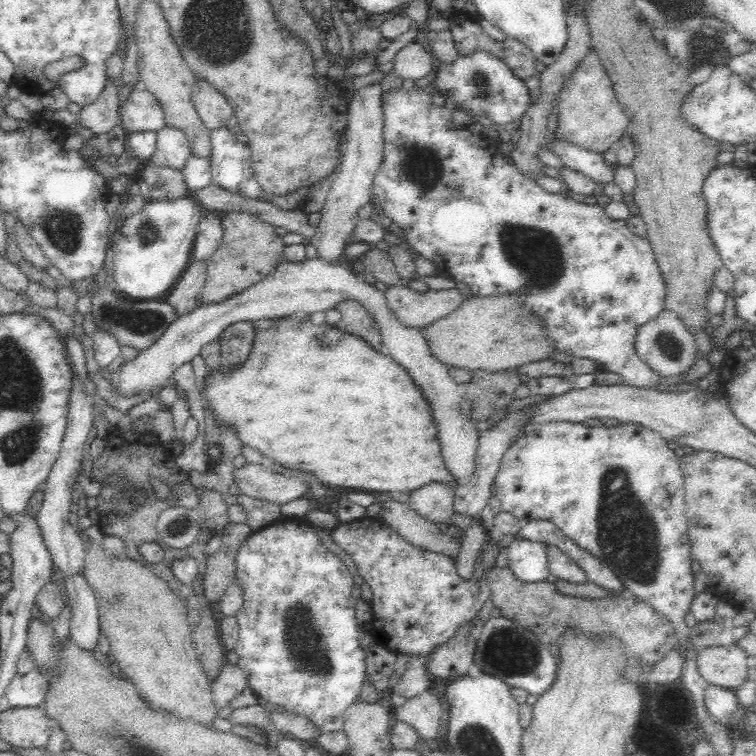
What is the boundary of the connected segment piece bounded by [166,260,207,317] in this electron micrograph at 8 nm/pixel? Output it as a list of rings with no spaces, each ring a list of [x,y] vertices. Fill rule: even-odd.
[[[190,260],[187,270],[179,278],[180,283],[174,285],[171,290],[167,293],[168,298],[166,298],[166,304],[170,304],[175,316],[184,316],[188,312],[192,312],[194,308],[200,305],[199,296],[204,288],[205,278],[206,278],[207,262],[196,262]]]

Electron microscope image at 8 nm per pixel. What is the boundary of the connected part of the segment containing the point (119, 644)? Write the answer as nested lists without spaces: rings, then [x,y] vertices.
[[[83,530],[81,536],[85,548],[81,572],[95,594],[101,634],[110,642],[110,653],[115,659],[114,664],[120,667],[121,675],[135,686],[139,697],[148,702],[148,706],[160,706],[160,710],[172,710],[172,714],[180,714],[180,718],[192,718],[196,722],[204,722],[204,726],[212,726],[220,717],[218,705],[212,697],[213,682],[197,660],[189,633],[188,611],[179,593],[172,591],[142,563],[104,550],[94,531]]]

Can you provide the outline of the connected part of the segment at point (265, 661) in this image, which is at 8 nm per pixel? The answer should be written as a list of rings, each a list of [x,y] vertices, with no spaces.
[[[281,518],[268,526],[262,527],[244,540],[239,546],[235,556],[235,582],[242,589],[243,606],[236,615],[239,627],[239,638],[235,645],[235,652],[238,655],[237,666],[244,671],[247,677],[247,686],[258,699],[267,703],[281,706],[283,711],[290,714],[297,714],[307,718],[315,728],[316,739],[323,734],[340,732],[344,728],[344,713],[349,706],[352,706],[360,696],[361,686],[367,677],[366,653],[360,648],[360,636],[356,620],[357,602],[352,596],[354,581],[350,570],[344,562],[334,555],[320,539],[315,527],[305,518]]]

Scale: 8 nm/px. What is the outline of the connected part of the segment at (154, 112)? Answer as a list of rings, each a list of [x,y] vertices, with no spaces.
[[[137,87],[128,95],[120,109],[119,124],[132,132],[154,132],[166,127],[163,107],[155,95]]]

